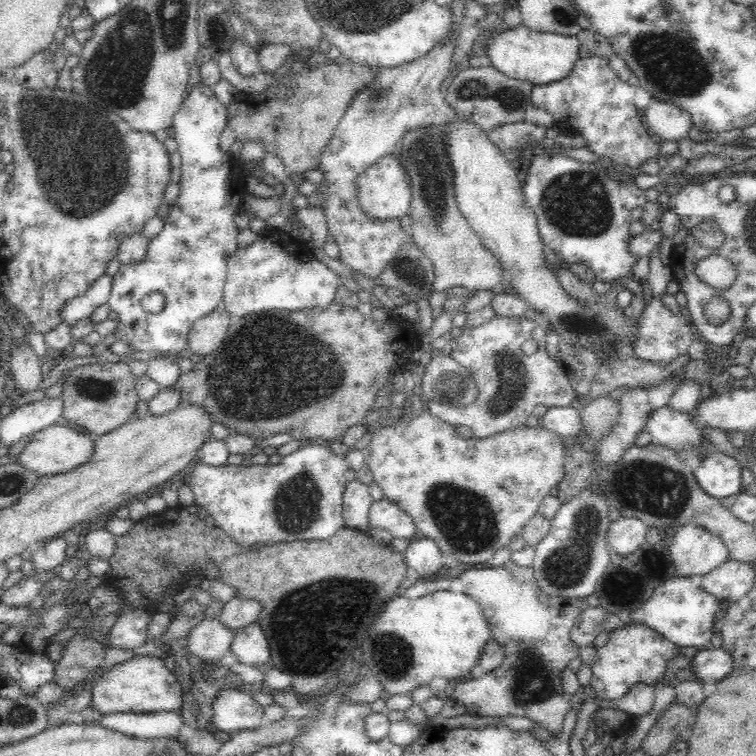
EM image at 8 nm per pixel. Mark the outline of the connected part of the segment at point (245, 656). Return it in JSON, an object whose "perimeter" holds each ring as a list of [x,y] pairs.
{"perimeter":[[[255,621],[235,632],[230,651],[242,665],[258,666],[258,664],[264,664],[270,660],[268,642],[260,628],[260,624]]]}

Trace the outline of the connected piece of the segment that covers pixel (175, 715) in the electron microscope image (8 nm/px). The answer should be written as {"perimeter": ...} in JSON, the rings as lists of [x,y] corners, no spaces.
{"perimeter":[[[178,709],[170,712],[164,710],[148,713],[110,713],[101,715],[91,724],[98,724],[131,738],[178,739],[184,720],[180,709]]]}

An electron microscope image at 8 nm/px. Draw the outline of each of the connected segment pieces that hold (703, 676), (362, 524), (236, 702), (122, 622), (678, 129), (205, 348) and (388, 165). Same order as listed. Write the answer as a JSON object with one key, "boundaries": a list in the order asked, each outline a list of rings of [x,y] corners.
{"boundaries":[[[[705,646],[700,649],[693,658],[689,672],[692,678],[688,678],[689,684],[695,682],[716,682],[722,680],[726,674],[735,670],[732,656],[722,648]]],[[[358,479],[348,481],[342,494],[342,516],[344,526],[354,529],[367,531],[369,508],[373,500],[368,491],[368,485]]],[[[220,690],[211,702],[212,727],[228,733],[231,730],[254,729],[262,720],[262,708],[242,690]]],[[[134,610],[122,614],[106,634],[105,642],[110,647],[124,649],[124,651],[144,645],[149,638],[147,631],[153,614],[149,610]]],[[[651,95],[649,100],[644,113],[641,113],[646,120],[647,130],[658,135],[662,142],[688,137],[689,129],[694,126],[690,114],[673,103],[654,98],[654,95]]],[[[223,307],[199,318],[187,336],[187,348],[200,357],[212,354],[225,340],[231,318]]],[[[393,155],[380,158],[380,161],[375,163],[358,180],[358,204],[370,218],[402,218],[402,216],[406,216],[412,200],[412,189],[410,189],[410,181],[404,171],[404,165],[398,157]]]]}

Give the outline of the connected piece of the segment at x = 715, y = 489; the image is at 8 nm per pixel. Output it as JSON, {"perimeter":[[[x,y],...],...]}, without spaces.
{"perimeter":[[[714,451],[700,460],[693,475],[706,494],[715,499],[726,498],[740,493],[742,469],[734,457],[723,451]]]}

